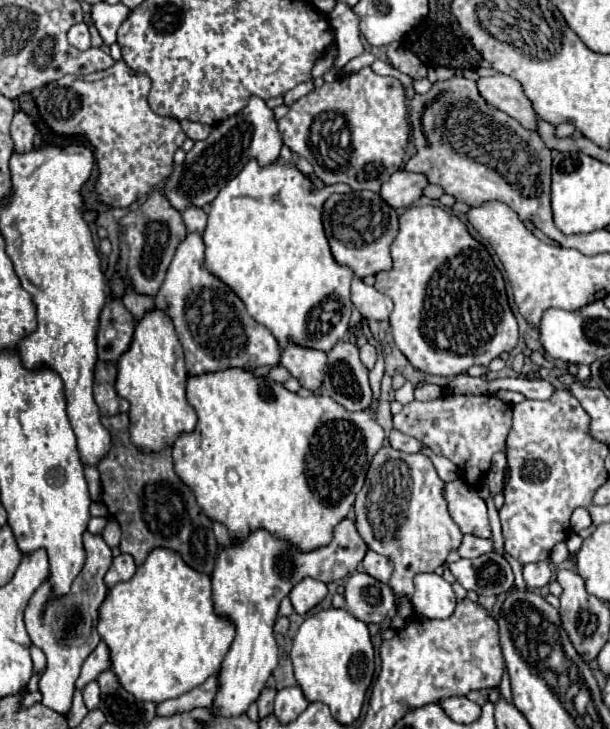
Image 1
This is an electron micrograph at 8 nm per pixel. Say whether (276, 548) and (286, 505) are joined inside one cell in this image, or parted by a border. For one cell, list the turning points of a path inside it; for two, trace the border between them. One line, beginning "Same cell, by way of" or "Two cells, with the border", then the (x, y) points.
Two cells, with the border (252, 531), (260, 528), (267, 529), (273, 535), (291, 541), (291, 543), (294, 543), (299, 549), (304, 551)

